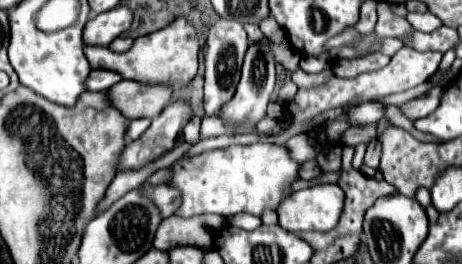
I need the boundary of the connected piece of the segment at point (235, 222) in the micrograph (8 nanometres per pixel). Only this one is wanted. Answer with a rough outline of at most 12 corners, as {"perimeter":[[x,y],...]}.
{"perimeter":[[251,214],[231,218],[231,226],[255,230],[261,226],[261,218]]}

